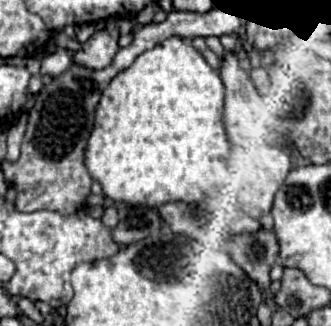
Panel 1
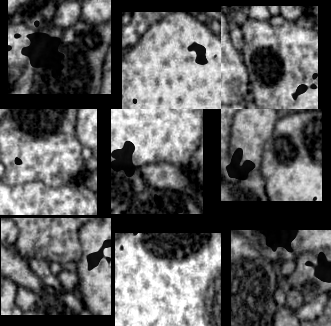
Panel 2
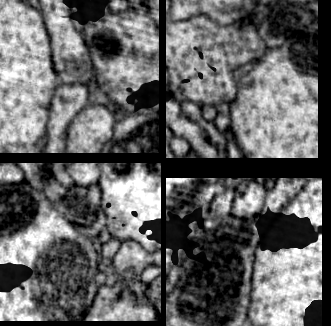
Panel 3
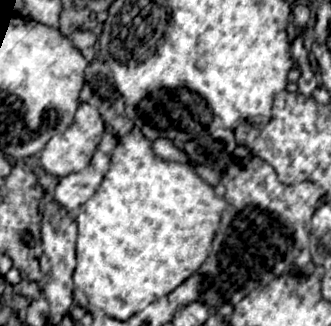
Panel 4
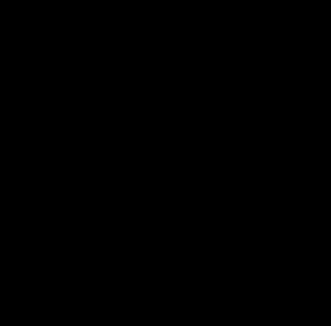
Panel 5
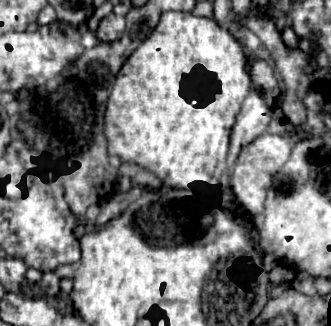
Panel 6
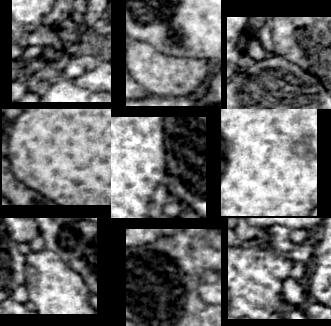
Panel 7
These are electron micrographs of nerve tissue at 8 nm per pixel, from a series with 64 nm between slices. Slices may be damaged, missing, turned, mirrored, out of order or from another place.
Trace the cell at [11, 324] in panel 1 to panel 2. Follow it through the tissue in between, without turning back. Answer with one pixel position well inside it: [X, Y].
[26, 299]

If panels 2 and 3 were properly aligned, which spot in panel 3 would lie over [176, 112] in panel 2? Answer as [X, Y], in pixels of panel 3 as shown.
[22, 104]

